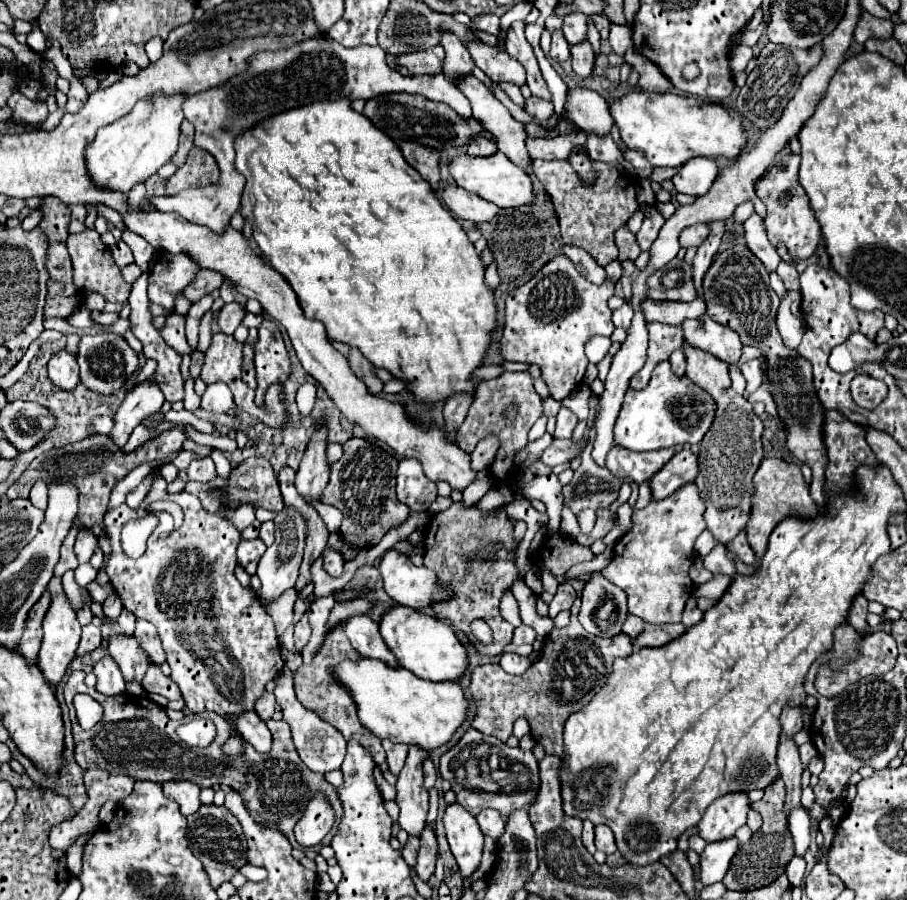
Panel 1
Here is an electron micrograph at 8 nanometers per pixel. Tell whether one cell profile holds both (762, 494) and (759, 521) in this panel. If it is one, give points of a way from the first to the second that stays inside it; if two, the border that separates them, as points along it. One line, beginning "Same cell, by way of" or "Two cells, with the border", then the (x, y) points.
Same cell, by way of (762, 508)

